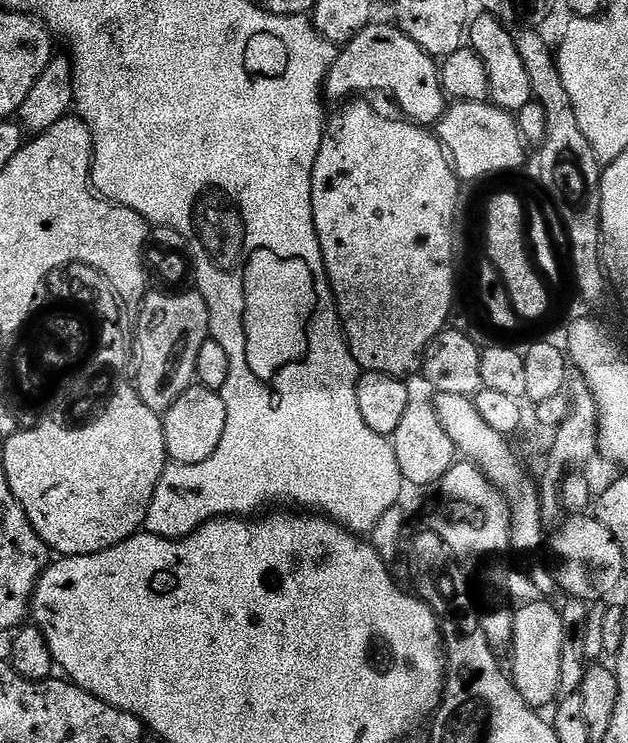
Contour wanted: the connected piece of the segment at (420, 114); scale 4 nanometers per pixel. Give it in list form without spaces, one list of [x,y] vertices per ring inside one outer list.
[[[369,23],[349,44],[343,45],[336,53],[336,60],[328,69],[328,76],[324,80],[324,96],[327,99],[344,102],[349,99],[351,92],[385,92],[396,99],[403,115],[411,123],[421,126],[432,126],[439,121],[446,107],[444,87],[440,84],[440,70],[437,61],[429,56],[413,42],[399,26]]]

